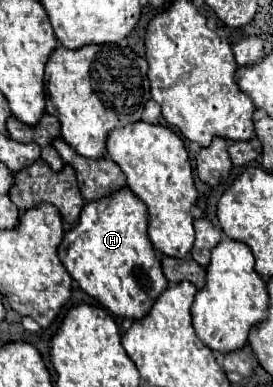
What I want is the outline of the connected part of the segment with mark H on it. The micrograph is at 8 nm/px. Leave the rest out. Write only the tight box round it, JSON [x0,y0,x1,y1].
[58,187,168,319]

